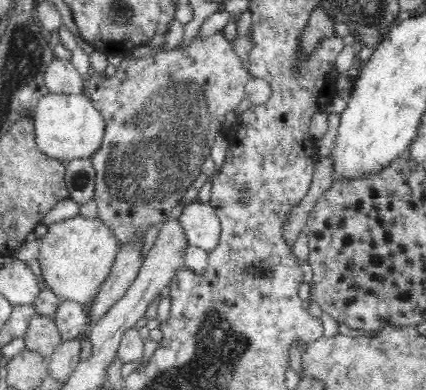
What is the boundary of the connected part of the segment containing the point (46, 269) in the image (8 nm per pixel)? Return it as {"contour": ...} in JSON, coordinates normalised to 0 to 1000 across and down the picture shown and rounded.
{"contour":[[[190,549],[117,574],[110,587],[87,659],[103,726],[143,769],[169,769],[207,785],[218,777],[265,690],[282,638],[268,595],[230,554],[218,559]]]}

